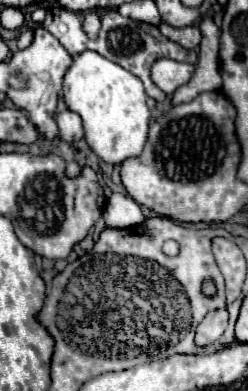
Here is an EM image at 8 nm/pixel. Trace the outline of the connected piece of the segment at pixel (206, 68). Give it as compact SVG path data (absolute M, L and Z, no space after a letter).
M210 17L202 19L200 31L202 31L202 43L200 43L200 55L198 55L196 71L186 85L176 89L176 93L172 95L172 105L192 101L198 93L216 91L216 89L222 87L222 77L220 77L220 71L218 71L220 31Z

